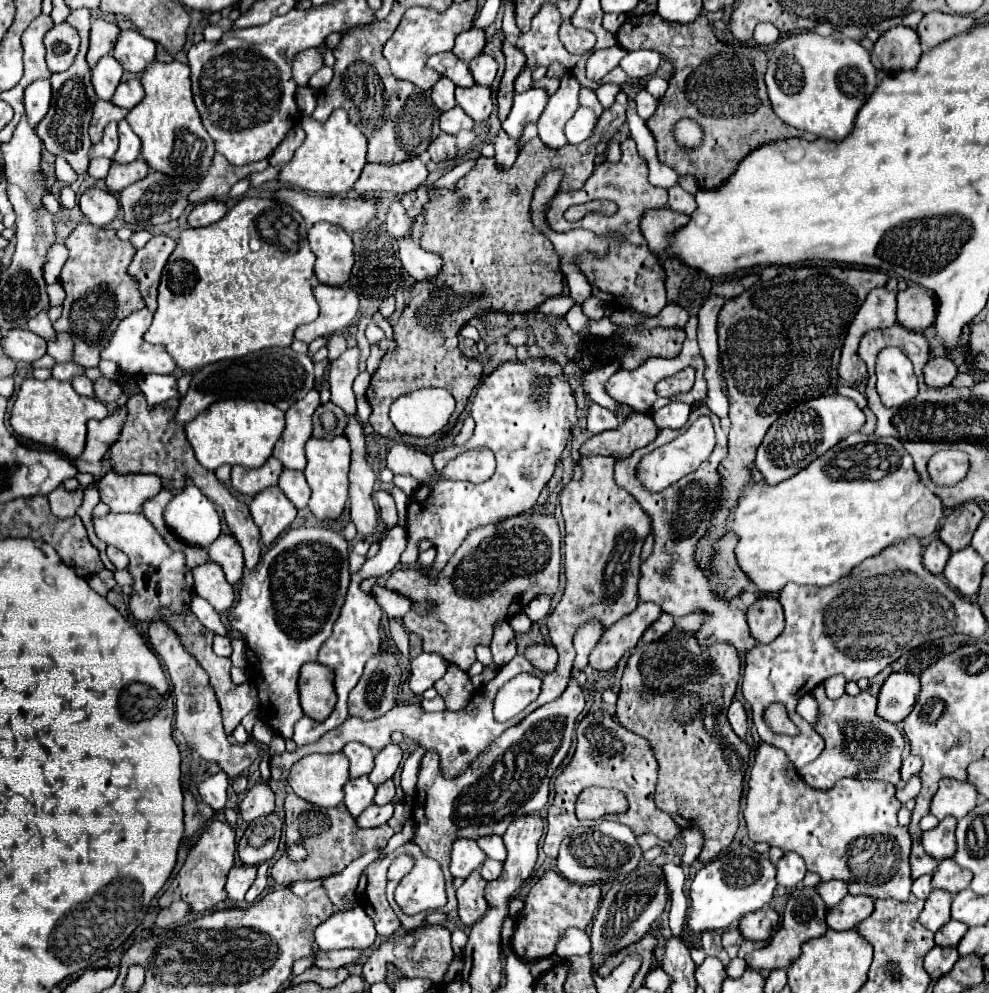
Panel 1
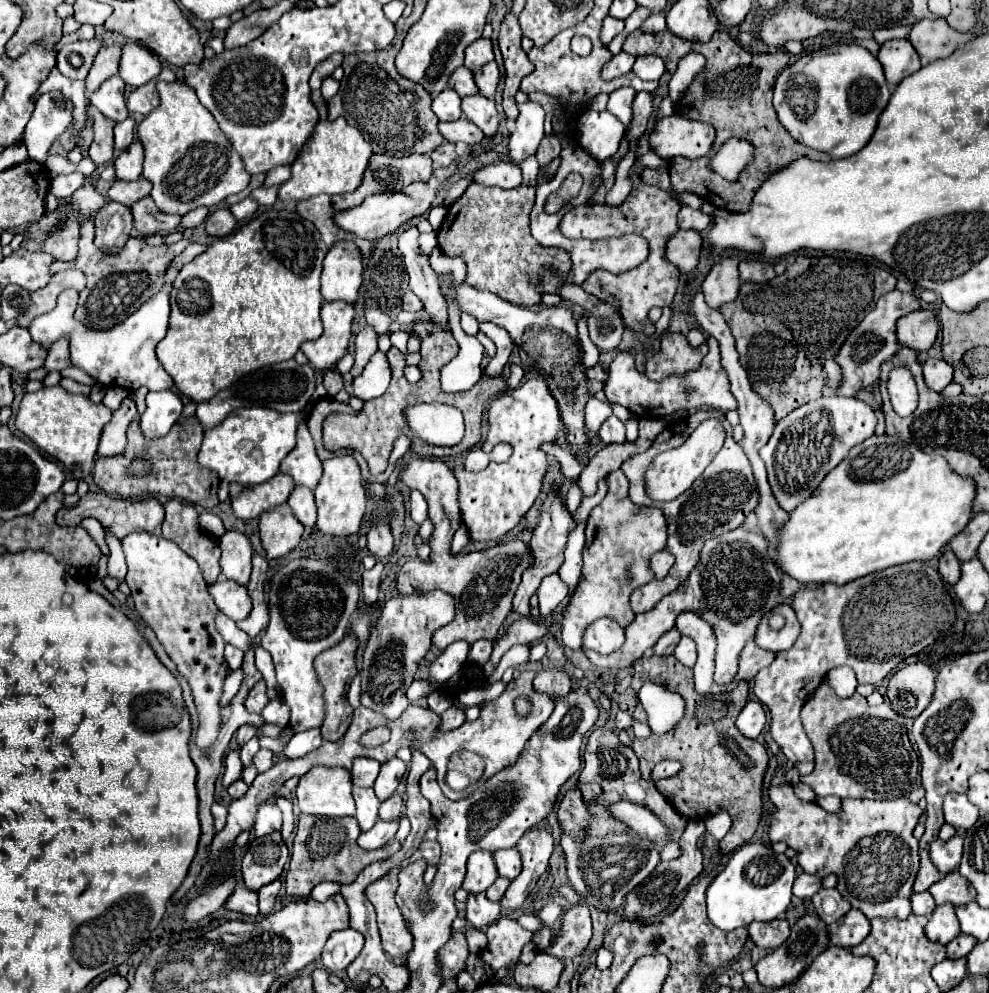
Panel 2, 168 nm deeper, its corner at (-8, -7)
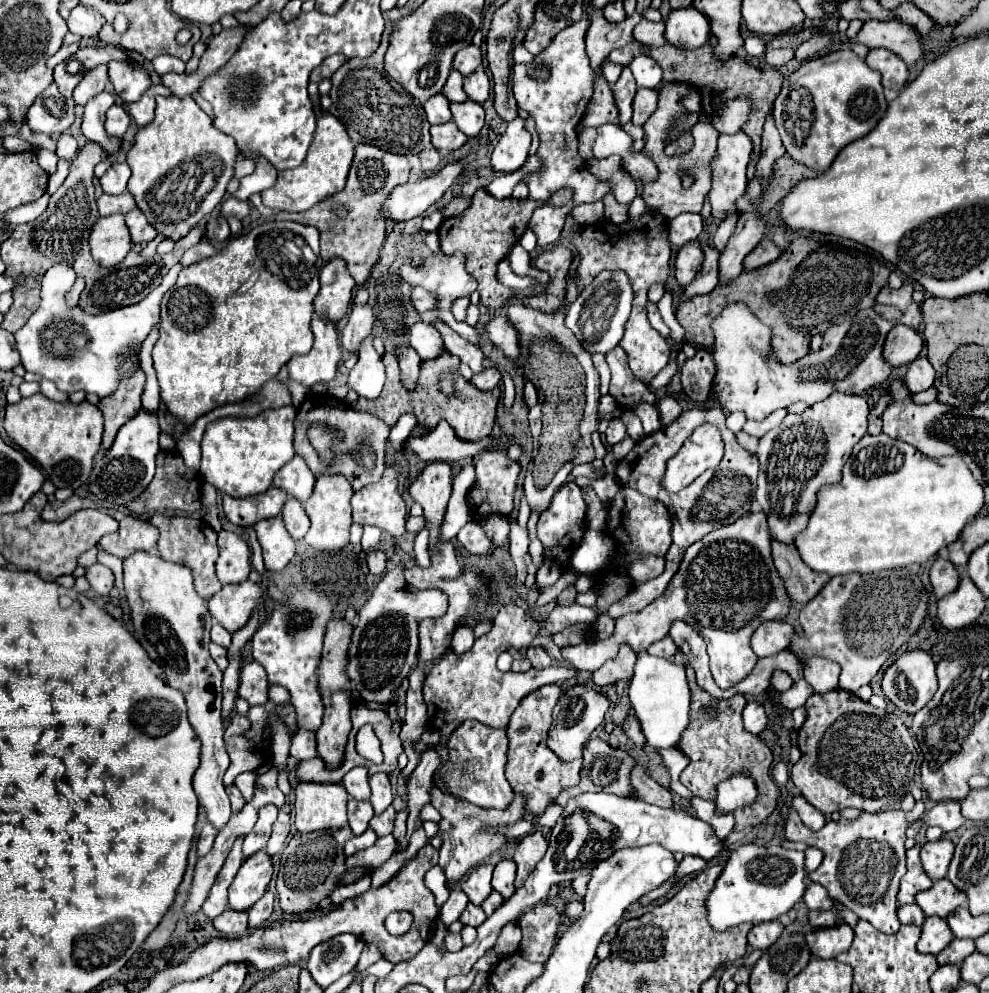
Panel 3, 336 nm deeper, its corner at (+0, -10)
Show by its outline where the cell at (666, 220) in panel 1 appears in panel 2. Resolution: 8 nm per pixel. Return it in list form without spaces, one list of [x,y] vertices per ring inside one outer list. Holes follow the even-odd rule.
[[[680,229],[668,241],[666,259],[670,263],[674,263],[680,271],[692,273],[698,267],[700,251],[702,251],[702,237],[700,237],[700,233],[696,233],[696,231],[682,231]]]

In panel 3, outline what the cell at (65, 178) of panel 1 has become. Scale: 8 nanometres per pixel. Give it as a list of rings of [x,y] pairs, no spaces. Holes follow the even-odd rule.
[[[60,140],[58,148],[56,148],[56,154],[58,154],[58,158],[72,160],[74,154],[76,154],[76,142],[74,140]]]

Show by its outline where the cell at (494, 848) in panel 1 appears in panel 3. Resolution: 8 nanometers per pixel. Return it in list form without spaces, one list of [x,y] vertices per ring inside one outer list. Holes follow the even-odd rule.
[[[504,858],[496,864],[494,868],[494,878],[492,878],[492,888],[500,892],[506,900],[514,894],[514,876],[516,876],[516,864],[510,858]]]

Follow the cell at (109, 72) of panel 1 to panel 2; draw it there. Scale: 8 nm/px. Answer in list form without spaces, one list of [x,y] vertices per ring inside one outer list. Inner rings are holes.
[[[114,75],[112,79],[104,81],[92,95],[90,95],[90,103],[108,119],[112,119],[114,123],[124,121],[128,117],[128,109],[126,109],[126,101],[124,101],[124,81]]]

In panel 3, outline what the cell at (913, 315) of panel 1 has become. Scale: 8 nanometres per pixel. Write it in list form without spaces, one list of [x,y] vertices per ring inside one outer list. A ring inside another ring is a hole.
[[[896,324],[892,332],[888,332],[884,344],[884,358],[894,368],[914,362],[920,352],[922,352],[922,336],[914,328]]]

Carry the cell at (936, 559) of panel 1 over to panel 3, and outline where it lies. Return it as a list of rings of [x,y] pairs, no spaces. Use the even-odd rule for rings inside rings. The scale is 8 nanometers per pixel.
[[[938,556],[930,568],[930,582],[932,582],[936,598],[942,598],[942,596],[954,592],[958,586],[958,580],[960,580],[960,576],[958,576],[958,570],[954,568],[954,564],[950,560]]]

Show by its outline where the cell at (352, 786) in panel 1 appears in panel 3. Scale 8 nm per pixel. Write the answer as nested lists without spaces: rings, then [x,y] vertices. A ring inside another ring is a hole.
[[[356,798],[348,800],[348,822],[356,836],[368,830],[368,822],[372,816],[374,816],[374,810],[368,800],[356,800]]]

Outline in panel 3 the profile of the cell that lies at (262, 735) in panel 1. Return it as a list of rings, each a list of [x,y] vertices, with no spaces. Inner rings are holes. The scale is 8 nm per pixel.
[[[298,730],[292,738],[290,746],[290,756],[296,760],[310,760],[318,756],[316,745],[316,733],[309,730]]]

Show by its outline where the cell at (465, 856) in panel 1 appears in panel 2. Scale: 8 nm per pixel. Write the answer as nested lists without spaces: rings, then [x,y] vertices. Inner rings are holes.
[[[472,853],[468,859],[468,873],[464,879],[464,889],[468,893],[484,893],[498,879],[498,869],[494,865],[492,853]]]

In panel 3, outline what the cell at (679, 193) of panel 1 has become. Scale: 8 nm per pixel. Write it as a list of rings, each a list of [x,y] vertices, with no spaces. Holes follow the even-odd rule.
[[[680,214],[668,222],[670,242],[674,246],[682,246],[688,240],[696,240],[702,232],[702,218],[700,214]]]

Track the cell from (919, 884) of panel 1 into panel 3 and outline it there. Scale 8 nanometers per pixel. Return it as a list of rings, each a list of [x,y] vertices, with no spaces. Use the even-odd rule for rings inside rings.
[[[904,904],[898,908],[898,918],[902,924],[916,924],[922,926],[924,922],[924,912],[920,912],[918,904]]]

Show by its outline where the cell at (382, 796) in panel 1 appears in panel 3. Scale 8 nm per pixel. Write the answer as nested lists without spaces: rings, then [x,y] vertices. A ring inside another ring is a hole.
[[[388,806],[380,816],[374,816],[374,818],[370,820],[370,828],[372,828],[378,836],[388,836],[388,834],[392,834],[392,828],[394,828],[394,816],[396,816],[394,806]]]

